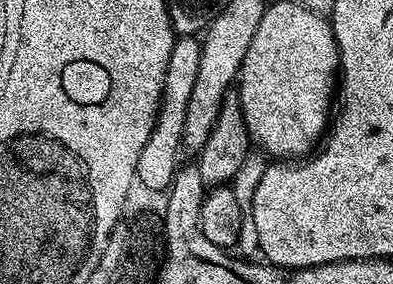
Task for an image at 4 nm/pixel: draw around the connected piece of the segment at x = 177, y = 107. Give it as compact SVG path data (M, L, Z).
M195 36L177 37L169 55L168 70L164 76L164 90L161 92L161 104L158 107L157 120L153 132L149 135L144 149L137 159L135 179L148 190L160 192L169 189L175 170L179 165L178 152L181 151L184 119L188 110L188 101L192 96L197 71L200 70L201 41Z

